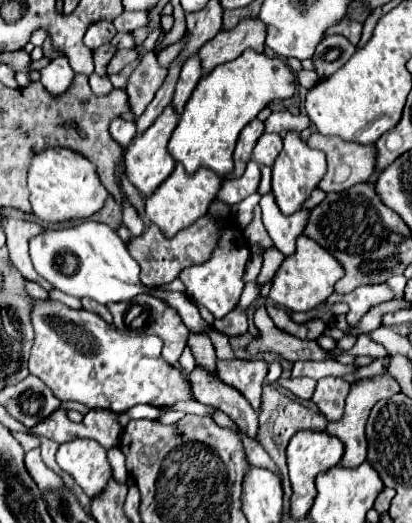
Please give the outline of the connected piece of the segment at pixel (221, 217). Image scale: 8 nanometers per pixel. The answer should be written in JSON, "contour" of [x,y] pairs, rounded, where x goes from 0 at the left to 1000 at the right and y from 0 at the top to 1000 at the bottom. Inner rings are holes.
{"contour":[[[522,380],[507,392],[507,407],[502,411],[532,426],[532,461],[527,461],[527,472],[517,476],[512,491],[493,507],[464,507],[464,511],[444,514],[434,522],[434,533],[449,545],[454,568],[473,583],[493,583],[527,610],[536,610],[536,606],[546,606],[566,591],[566,583],[580,576],[580,568],[590,560],[590,549],[595,549],[590,522],[595,522],[595,507],[600,507],[604,491],[609,491],[609,480],[604,480],[604,468],[600,468],[600,461],[590,453],[585,434],[566,419],[566,403],[561,403],[556,392],[541,392],[541,384]]]}

